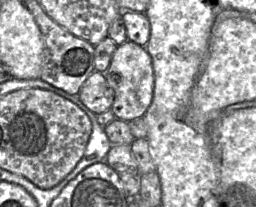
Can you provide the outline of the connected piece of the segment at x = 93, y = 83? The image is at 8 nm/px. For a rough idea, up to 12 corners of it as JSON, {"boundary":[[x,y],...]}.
{"boundary":[[94,70],[78,97],[97,115],[111,109],[113,90]]}

